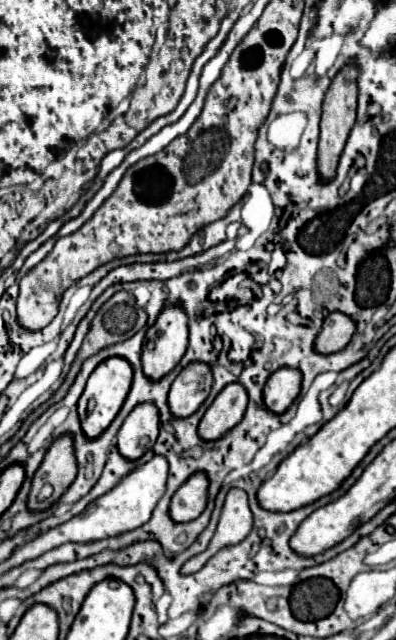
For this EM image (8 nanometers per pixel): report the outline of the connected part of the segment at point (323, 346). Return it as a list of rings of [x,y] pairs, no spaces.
[[[335,311],[325,319],[321,333],[315,339],[315,351],[321,355],[337,353],[349,345],[353,333],[355,333],[355,321]]]

